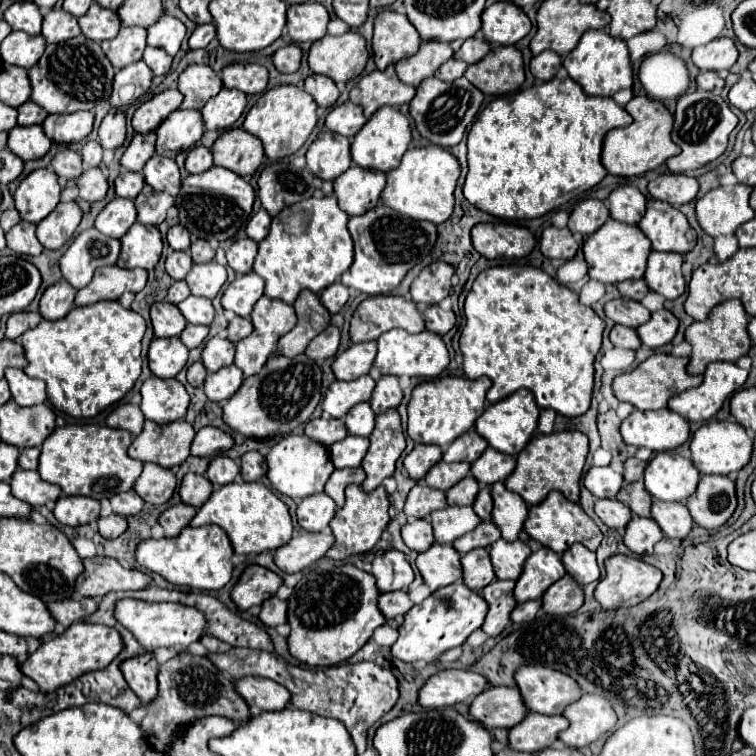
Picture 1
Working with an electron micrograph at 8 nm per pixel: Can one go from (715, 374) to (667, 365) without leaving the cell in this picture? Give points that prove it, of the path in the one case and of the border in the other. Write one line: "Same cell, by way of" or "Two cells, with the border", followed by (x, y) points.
Two cells, with the border (667, 408), (668, 401), (674, 395), (678, 395), (678, 393), (682, 393), (682, 391), (687, 391), (688, 389), (699, 387), (702, 384), (703, 375)

